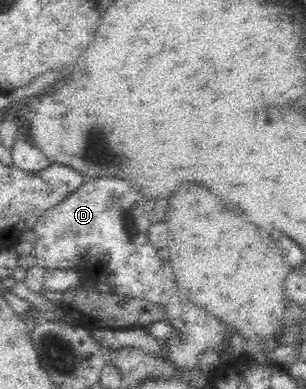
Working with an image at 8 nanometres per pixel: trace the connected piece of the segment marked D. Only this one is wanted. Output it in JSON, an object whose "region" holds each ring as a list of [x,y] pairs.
{"region":[[[87,177],[85,184],[81,184],[75,192],[72,192],[59,204],[45,211],[37,221],[34,228],[36,241],[31,254],[30,264],[44,270],[59,268],[60,270],[79,270],[86,278],[94,279],[103,284],[108,284],[109,293],[119,296],[127,296],[133,299],[143,299],[151,304],[161,306],[166,312],[163,321],[176,329],[177,332],[165,340],[168,348],[167,358],[181,370],[192,370],[196,367],[200,357],[208,350],[221,352],[229,346],[231,357],[252,356],[261,363],[267,362],[268,355],[259,351],[257,344],[241,338],[241,335],[228,332],[211,314],[195,306],[189,296],[177,287],[175,276],[171,273],[170,263],[160,260],[160,251],[155,249],[148,239],[148,230],[151,222],[145,212],[147,204],[141,196],[141,192],[133,190],[133,187],[119,177]]]}

